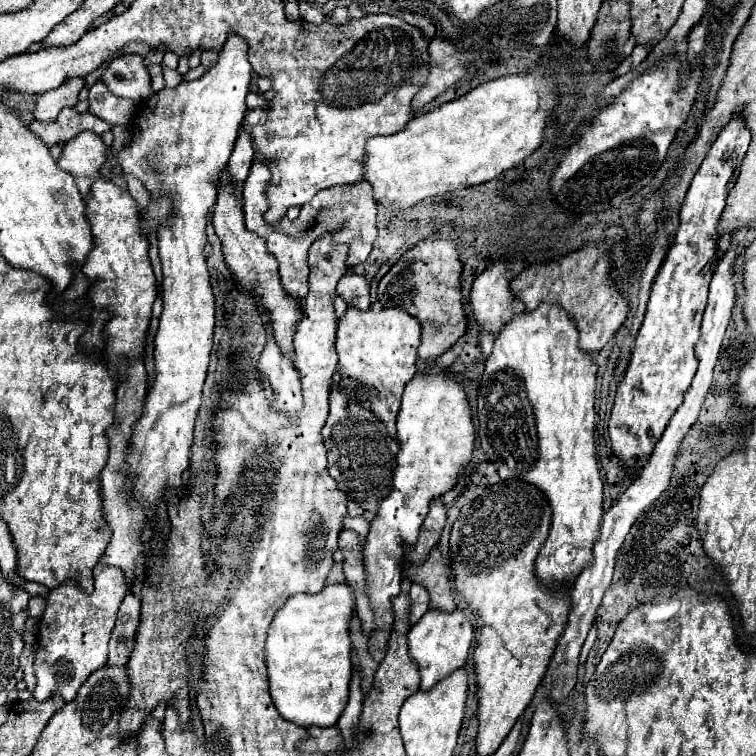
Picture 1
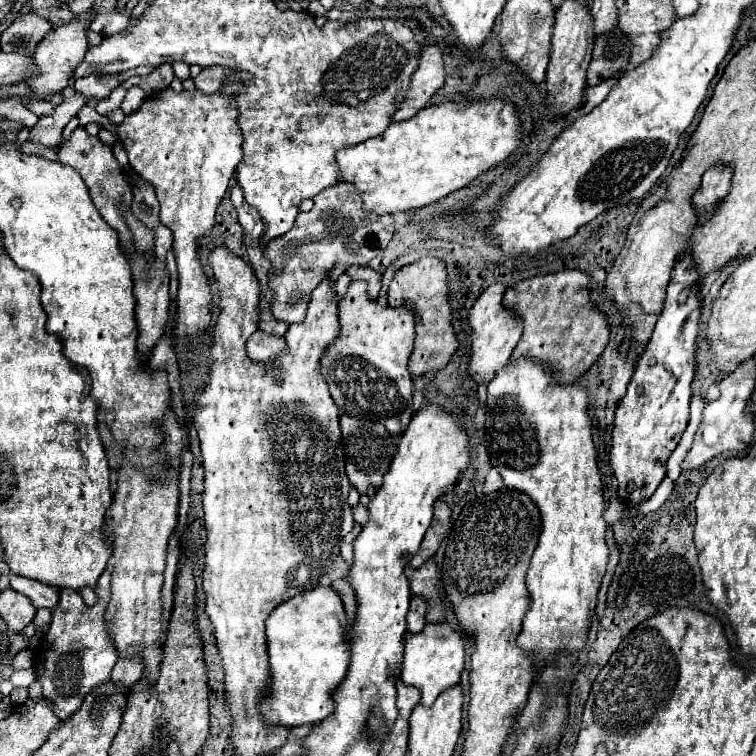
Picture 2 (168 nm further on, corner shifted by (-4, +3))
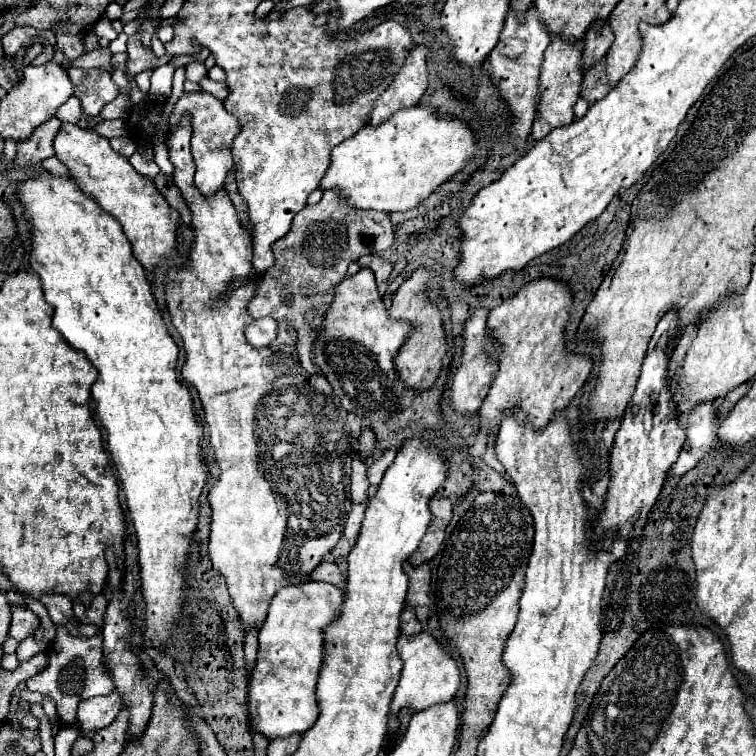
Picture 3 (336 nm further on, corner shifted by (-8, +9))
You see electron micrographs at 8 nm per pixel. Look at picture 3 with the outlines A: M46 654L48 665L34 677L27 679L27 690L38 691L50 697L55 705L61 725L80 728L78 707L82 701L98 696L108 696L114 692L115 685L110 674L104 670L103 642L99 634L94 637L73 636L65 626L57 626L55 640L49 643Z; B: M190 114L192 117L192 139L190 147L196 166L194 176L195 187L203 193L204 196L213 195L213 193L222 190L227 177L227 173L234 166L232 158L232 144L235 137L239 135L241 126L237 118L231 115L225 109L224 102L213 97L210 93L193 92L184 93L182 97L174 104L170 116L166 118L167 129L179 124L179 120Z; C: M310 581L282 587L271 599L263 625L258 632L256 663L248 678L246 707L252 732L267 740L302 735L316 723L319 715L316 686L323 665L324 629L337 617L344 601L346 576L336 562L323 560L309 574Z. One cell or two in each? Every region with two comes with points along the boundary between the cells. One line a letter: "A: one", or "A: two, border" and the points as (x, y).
A: one
B: one
C: two, border (310, 580), (322, 580), (343, 588)

